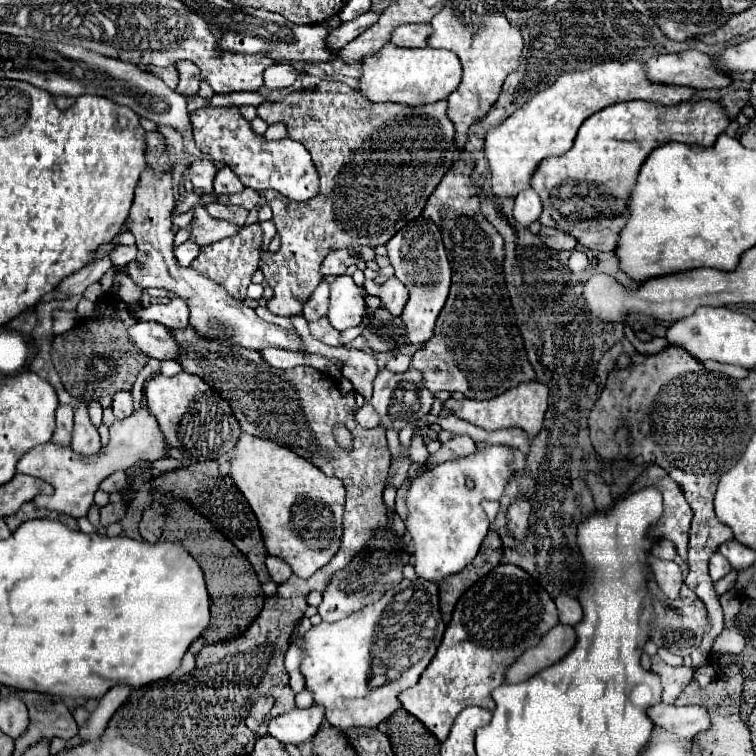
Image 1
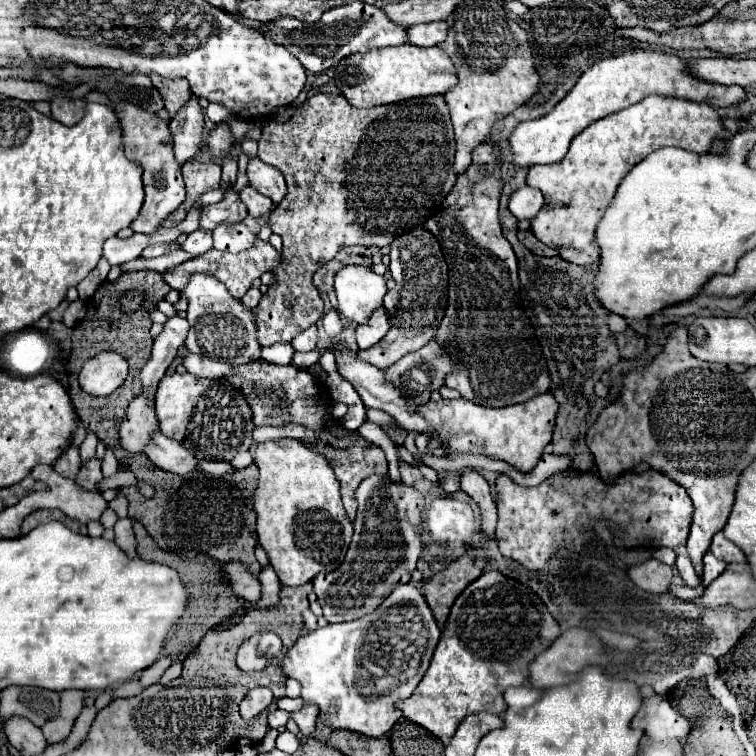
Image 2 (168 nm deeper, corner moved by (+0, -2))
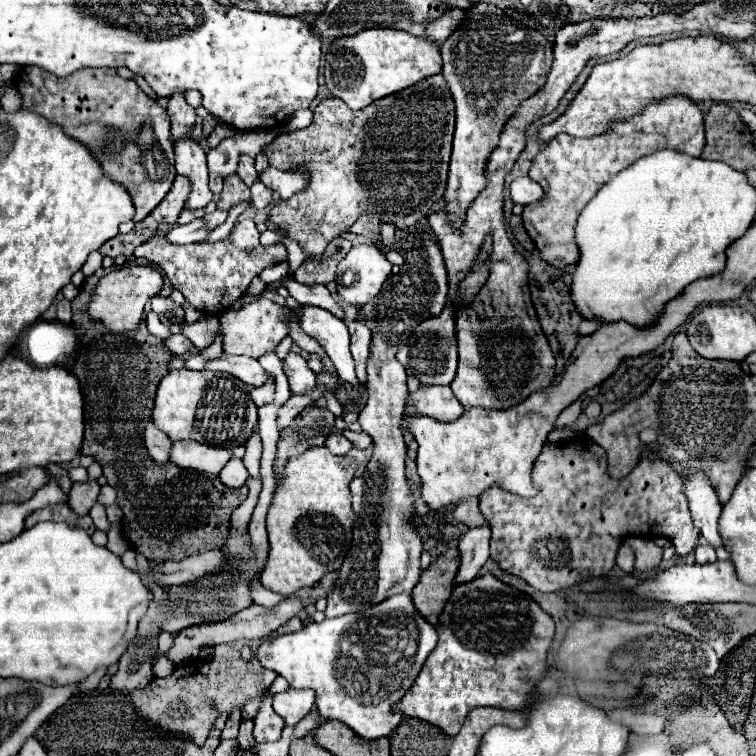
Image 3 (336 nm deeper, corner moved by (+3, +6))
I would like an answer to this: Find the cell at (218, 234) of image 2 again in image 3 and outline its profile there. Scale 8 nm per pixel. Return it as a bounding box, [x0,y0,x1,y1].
[229,218,259,248]

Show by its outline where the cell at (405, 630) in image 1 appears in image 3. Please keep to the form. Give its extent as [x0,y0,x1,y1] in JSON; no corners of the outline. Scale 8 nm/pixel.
[257,594,435,740]

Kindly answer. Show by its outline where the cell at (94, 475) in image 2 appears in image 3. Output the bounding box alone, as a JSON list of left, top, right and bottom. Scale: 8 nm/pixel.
[67,480,99,516]

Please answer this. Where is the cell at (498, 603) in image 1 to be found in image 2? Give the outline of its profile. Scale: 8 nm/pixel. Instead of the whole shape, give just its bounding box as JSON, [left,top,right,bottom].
[396,570,560,744]

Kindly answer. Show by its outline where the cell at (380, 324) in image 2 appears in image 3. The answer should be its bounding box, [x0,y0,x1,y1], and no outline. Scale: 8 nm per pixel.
[347,320,371,384]

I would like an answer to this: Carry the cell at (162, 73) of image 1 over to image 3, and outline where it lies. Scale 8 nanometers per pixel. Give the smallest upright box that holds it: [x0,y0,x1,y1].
[167,92,197,144]

